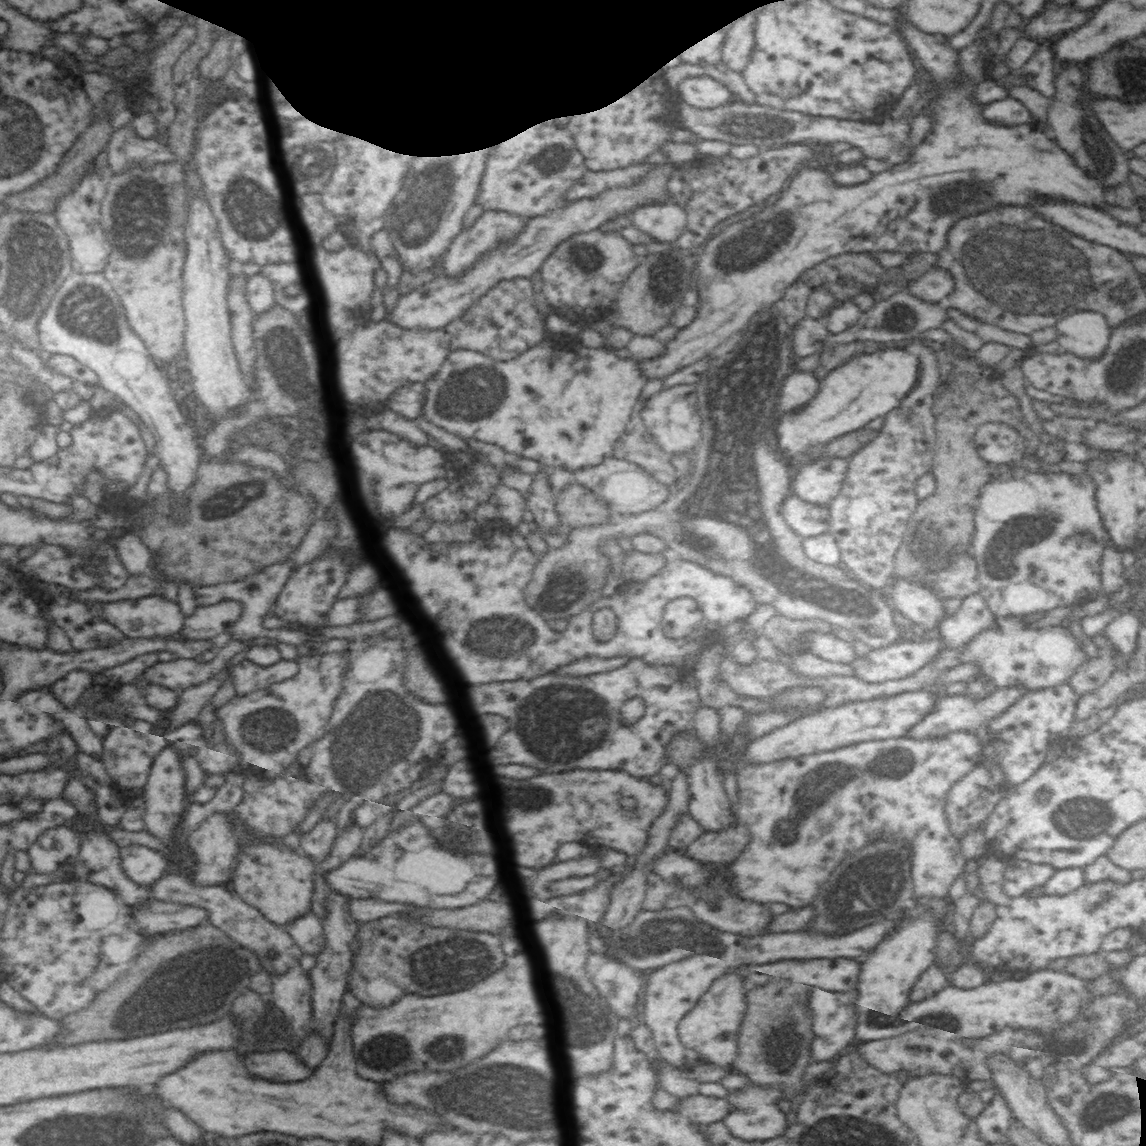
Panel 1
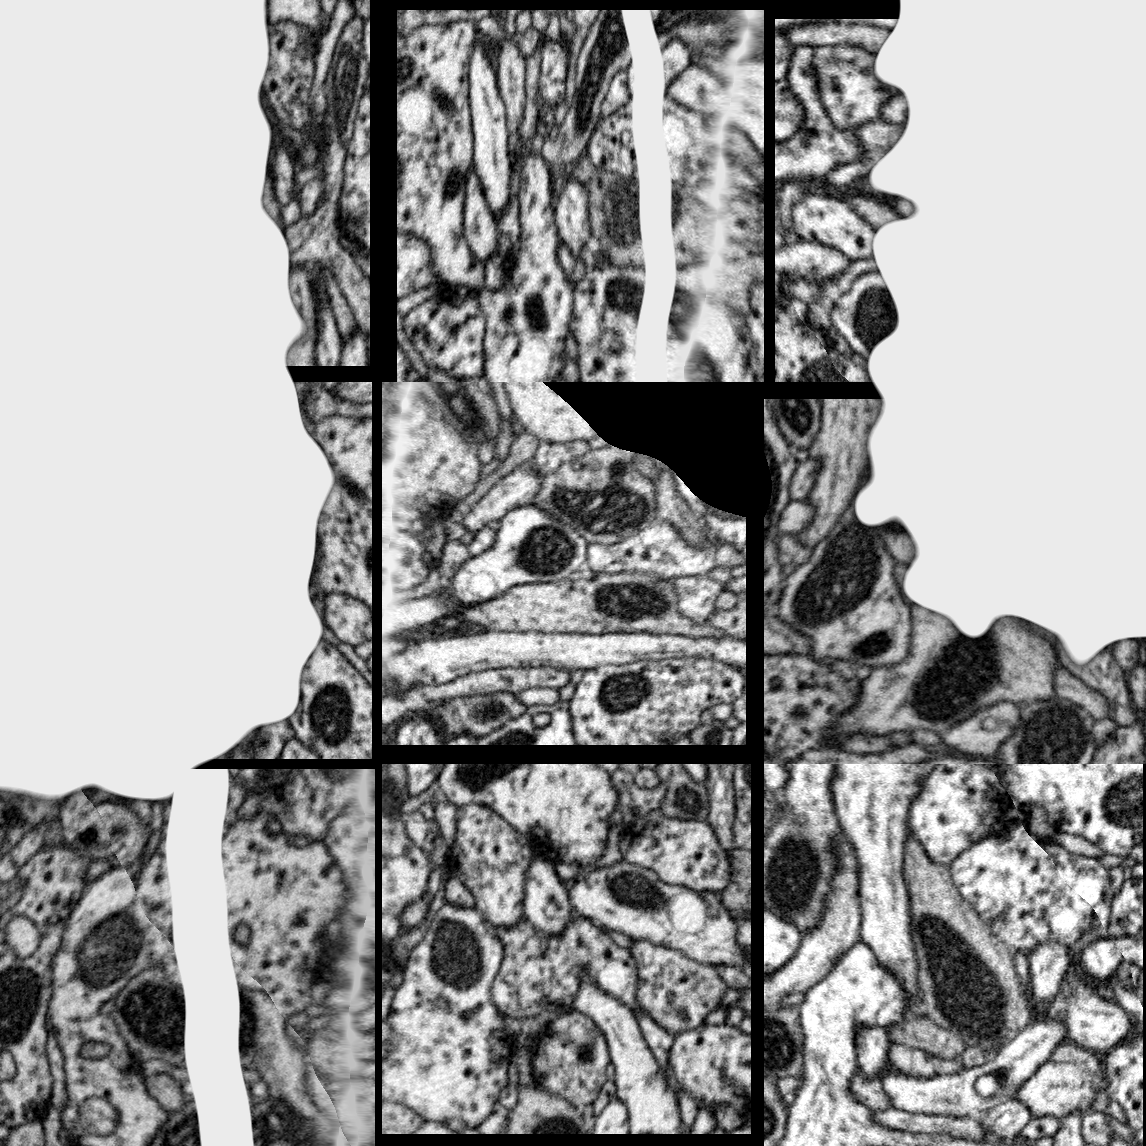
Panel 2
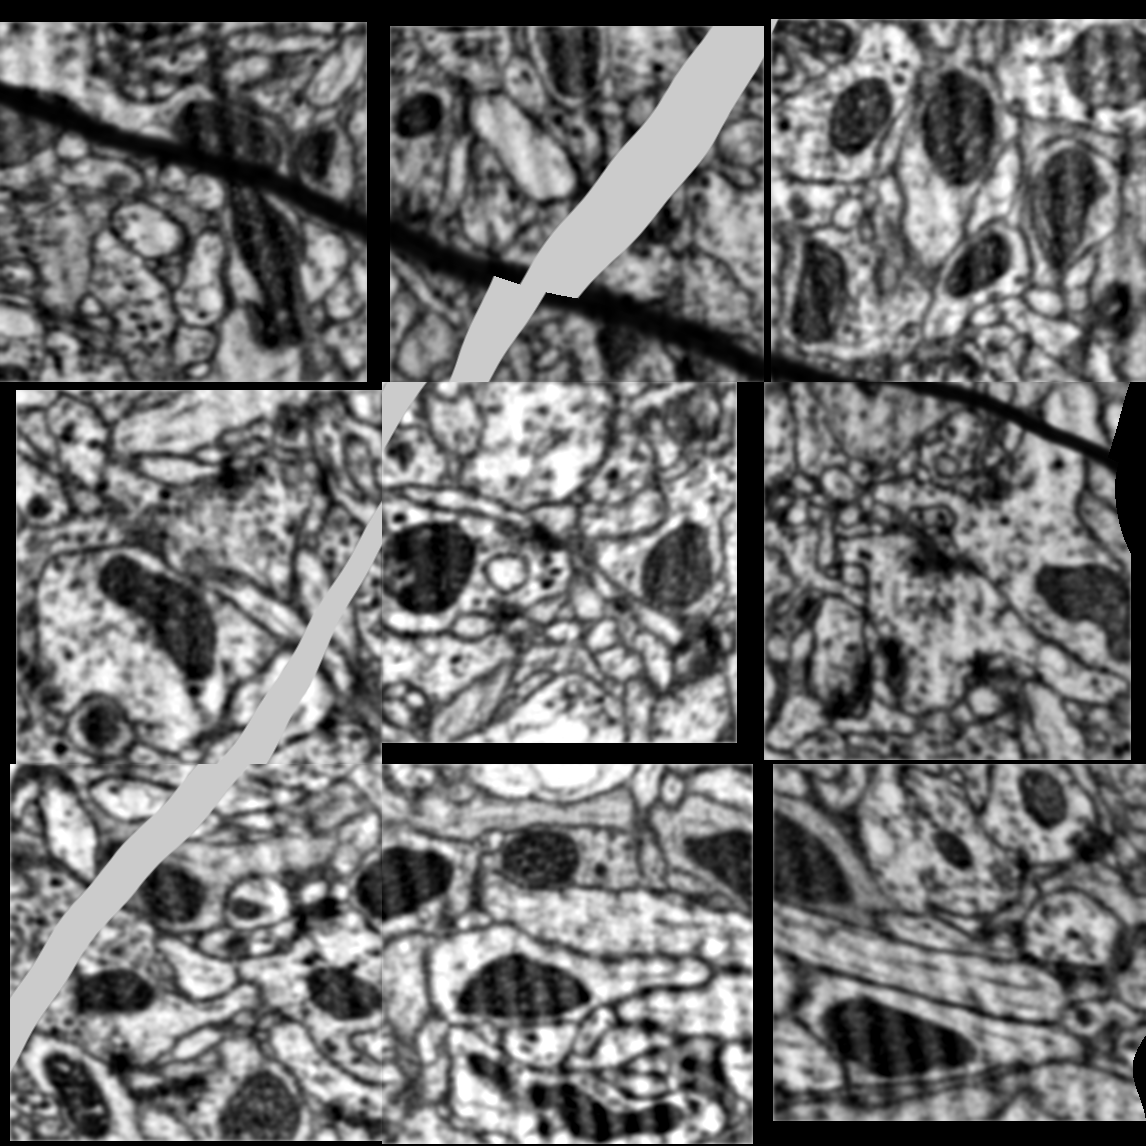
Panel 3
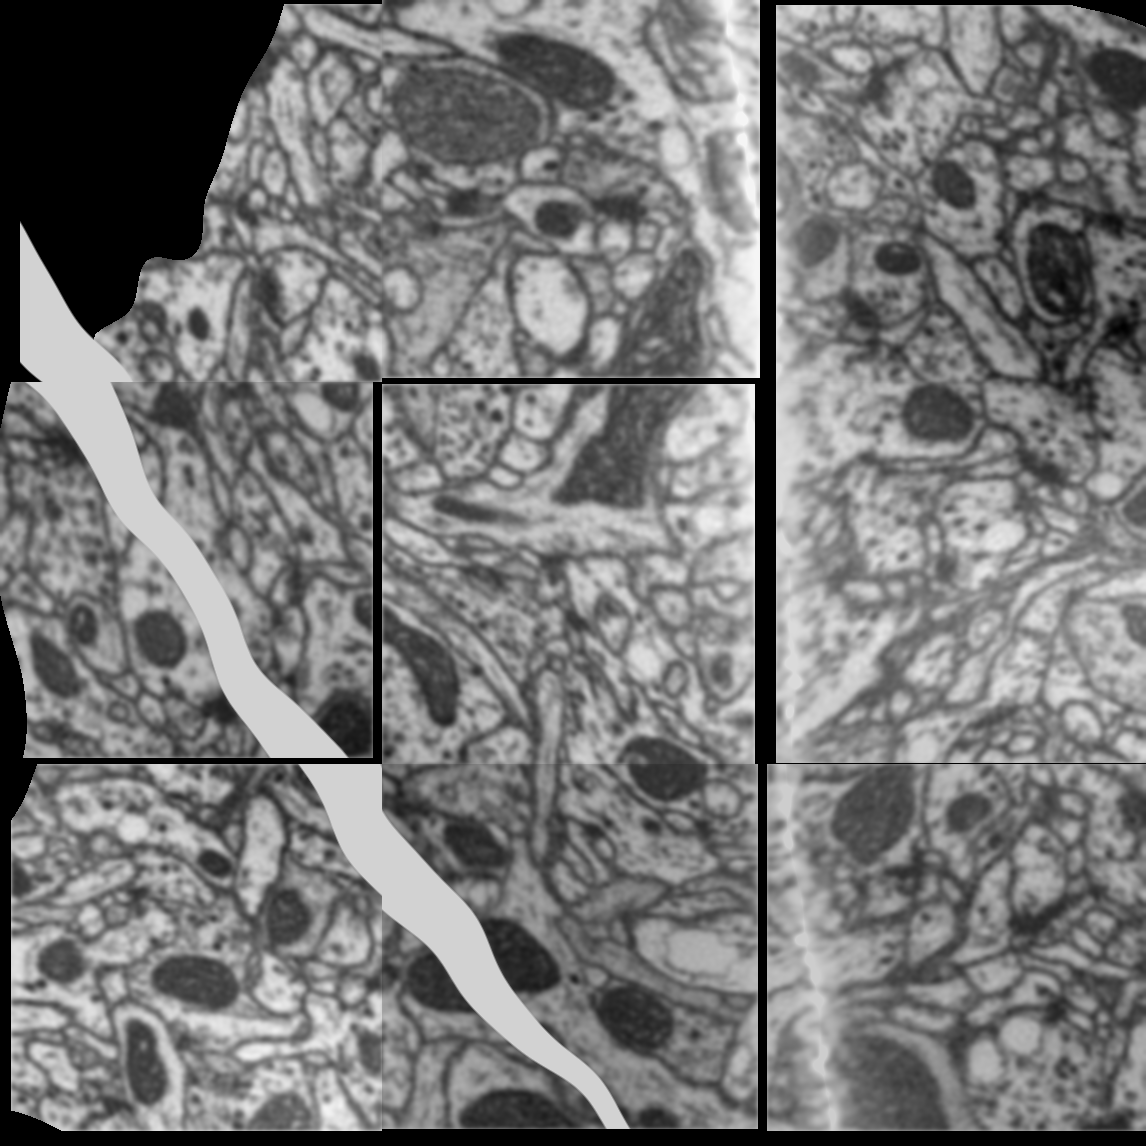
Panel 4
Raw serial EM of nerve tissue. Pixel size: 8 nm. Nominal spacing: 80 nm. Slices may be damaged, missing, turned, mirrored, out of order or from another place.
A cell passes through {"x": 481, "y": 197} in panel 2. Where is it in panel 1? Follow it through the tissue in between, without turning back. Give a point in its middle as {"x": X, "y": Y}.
{"x": 956, "y": 713}

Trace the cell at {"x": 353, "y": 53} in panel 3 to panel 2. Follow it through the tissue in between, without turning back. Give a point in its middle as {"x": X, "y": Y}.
{"x": 609, "y": 1126}

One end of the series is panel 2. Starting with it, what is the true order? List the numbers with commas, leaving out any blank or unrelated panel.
2, 1, 4, 3

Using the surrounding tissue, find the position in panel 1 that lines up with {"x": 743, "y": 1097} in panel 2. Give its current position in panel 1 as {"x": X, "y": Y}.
{"x": 642, "y": 94}

